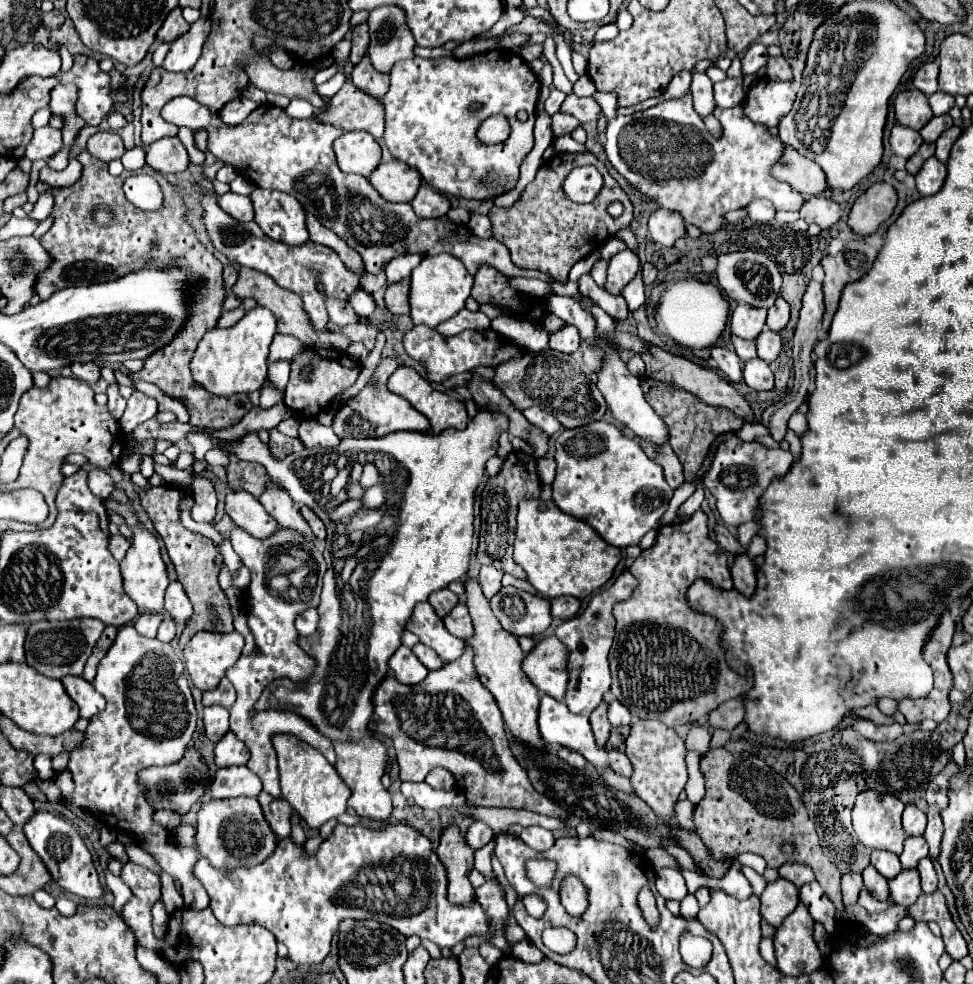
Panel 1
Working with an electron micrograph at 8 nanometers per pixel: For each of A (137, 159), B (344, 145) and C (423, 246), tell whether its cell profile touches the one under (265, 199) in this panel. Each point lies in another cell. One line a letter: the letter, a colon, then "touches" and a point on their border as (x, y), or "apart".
A: apart
B: apart
C: touches (285, 192)

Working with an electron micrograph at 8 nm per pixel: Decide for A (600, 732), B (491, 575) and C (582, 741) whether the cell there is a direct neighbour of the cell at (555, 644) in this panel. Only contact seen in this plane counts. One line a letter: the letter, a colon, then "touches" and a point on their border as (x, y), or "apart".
A: apart
B: apart
C: touches (552, 696)

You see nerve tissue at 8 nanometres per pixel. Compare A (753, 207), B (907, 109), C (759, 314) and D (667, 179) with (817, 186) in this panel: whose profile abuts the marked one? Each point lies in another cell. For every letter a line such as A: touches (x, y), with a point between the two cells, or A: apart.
A: apart
B: apart
C: apart
D: touches (784, 180)

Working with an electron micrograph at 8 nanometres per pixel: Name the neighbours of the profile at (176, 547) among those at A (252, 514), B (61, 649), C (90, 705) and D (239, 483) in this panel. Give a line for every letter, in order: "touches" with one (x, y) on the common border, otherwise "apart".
A: apart
B: apart
C: apart
D: apart

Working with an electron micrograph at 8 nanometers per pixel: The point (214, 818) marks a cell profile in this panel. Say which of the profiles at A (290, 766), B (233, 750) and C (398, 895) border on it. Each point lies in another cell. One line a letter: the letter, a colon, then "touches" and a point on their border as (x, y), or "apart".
A: apart
B: apart
C: touches (237, 867)

